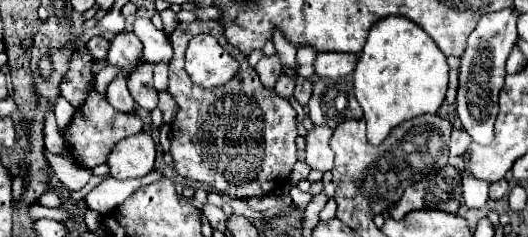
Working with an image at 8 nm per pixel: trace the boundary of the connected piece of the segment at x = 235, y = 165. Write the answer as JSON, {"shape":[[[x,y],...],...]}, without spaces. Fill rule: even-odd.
{"shape":[[[195,20],[191,24],[187,22],[179,22],[179,26],[175,28],[175,32],[171,34],[171,44],[173,44],[173,62],[169,62],[169,84],[167,84],[167,92],[173,96],[173,100],[179,106],[179,112],[171,124],[171,156],[175,160],[175,170],[177,174],[181,174],[183,178],[189,180],[197,180],[203,182],[211,188],[215,188],[221,194],[227,194],[229,198],[251,198],[257,194],[269,194],[277,188],[283,188],[285,182],[291,176],[293,164],[297,162],[297,146],[295,146],[295,138],[297,138],[297,128],[295,128],[295,118],[297,112],[293,110],[293,106],[289,104],[287,98],[279,96],[273,88],[267,88],[261,84],[255,68],[249,66],[247,56],[243,56],[241,52],[235,56],[241,62],[241,70],[239,74],[225,86],[221,88],[213,88],[213,90],[205,90],[201,86],[195,86],[189,78],[189,74],[185,72],[183,66],[183,56],[185,56],[185,48],[189,44],[189,40],[197,34],[211,34],[219,40],[221,46],[227,44],[223,26],[219,22],[213,20]]]}

